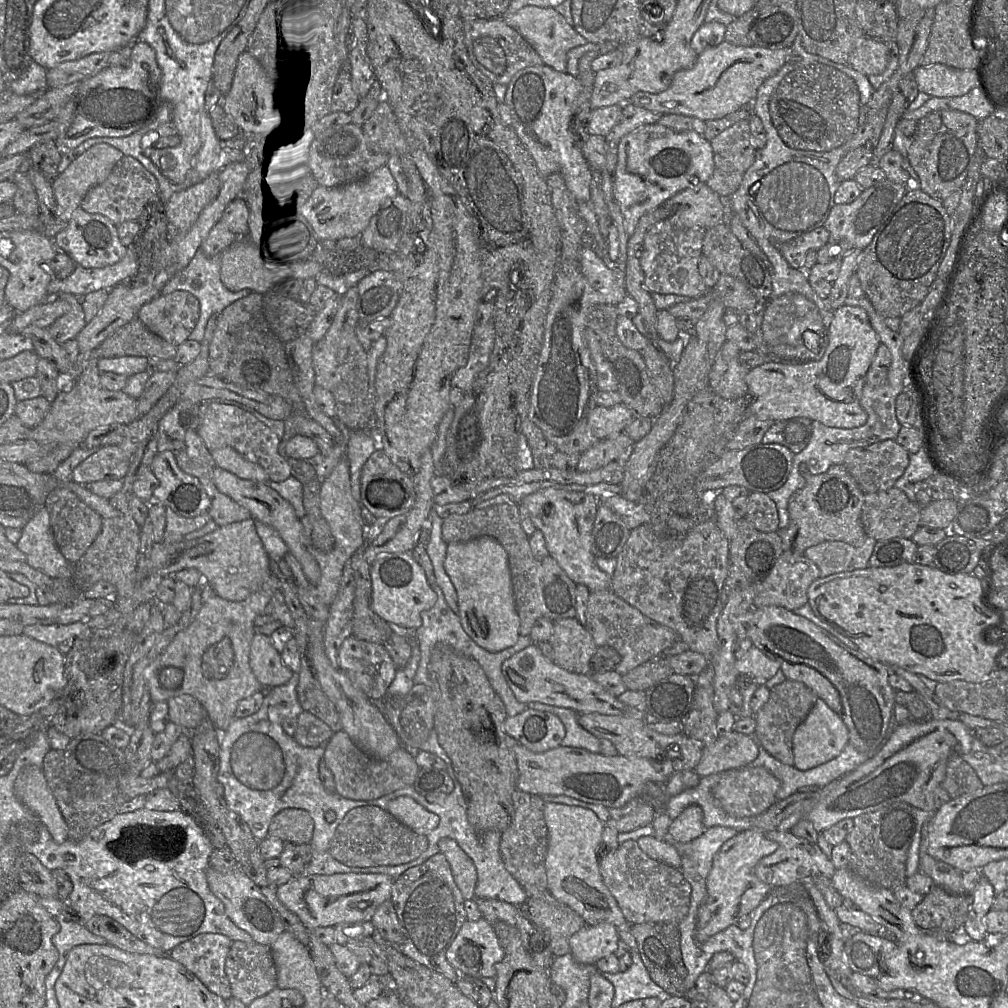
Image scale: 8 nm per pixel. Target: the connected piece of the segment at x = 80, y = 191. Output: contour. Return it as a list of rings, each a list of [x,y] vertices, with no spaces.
[[[95,144],[76,157],[63,172],[58,173],[51,183],[58,217],[68,222],[73,211],[80,207],[88,191],[104,182],[123,156],[124,154],[120,150],[109,144]]]

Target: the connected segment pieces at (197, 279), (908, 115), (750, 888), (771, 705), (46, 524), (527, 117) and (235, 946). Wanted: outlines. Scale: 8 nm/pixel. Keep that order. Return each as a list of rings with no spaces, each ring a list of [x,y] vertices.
[[[199,249],[189,264],[181,271],[177,272],[162,288],[160,294],[168,294],[176,290],[188,291],[195,295],[200,303],[200,316],[198,322],[189,336],[189,339],[201,342],[204,338],[205,329],[209,318],[214,314],[220,314],[227,306],[241,299],[253,290],[242,289],[232,291],[228,289],[221,280],[222,253],[207,256]]]
[[[980,82],[977,87],[971,89],[967,94],[958,97],[931,97],[927,102],[915,111],[905,111],[902,115],[903,119],[919,121],[926,115],[940,110],[957,110],[972,115],[978,121],[983,120],[994,112],[1003,112],[1004,106],[999,106],[998,102],[989,94]]]
[[[760,829],[738,832],[722,845],[714,856],[712,869],[707,878],[707,895],[698,910],[695,937],[699,943],[704,943],[730,925],[737,924],[770,894],[772,888],[754,874],[754,867],[777,848],[778,843],[766,838]]]
[[[785,680],[770,689],[768,701],[754,714],[755,740],[774,758],[783,764],[794,766],[793,736],[797,727],[806,719],[818,697],[805,684]]]
[[[45,506],[39,509],[22,529],[16,546],[25,555],[25,562],[52,579],[71,577],[70,564],[59,551]]]
[[[546,65],[533,66],[514,75],[507,85],[504,103],[510,108],[513,130],[533,157],[541,175],[546,179],[553,173],[560,173],[577,202],[587,203],[591,199],[591,168],[582,154],[576,133],[571,130],[573,109],[580,90],[578,77],[566,72],[558,72]]]
[[[233,941],[225,960],[232,997],[248,1006],[255,998],[277,988],[270,946]]]

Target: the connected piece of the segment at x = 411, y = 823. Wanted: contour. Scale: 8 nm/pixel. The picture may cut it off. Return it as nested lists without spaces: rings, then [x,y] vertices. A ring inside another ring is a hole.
[[[401,796],[391,800],[386,811],[416,833],[425,836],[440,823],[437,814],[428,811],[424,806],[408,796]]]

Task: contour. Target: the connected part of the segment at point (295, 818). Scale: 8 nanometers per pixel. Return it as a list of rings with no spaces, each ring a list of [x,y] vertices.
[[[284,808],[275,813],[268,826],[267,837],[275,837],[284,843],[309,844],[313,837],[314,822],[308,812],[298,808]]]

